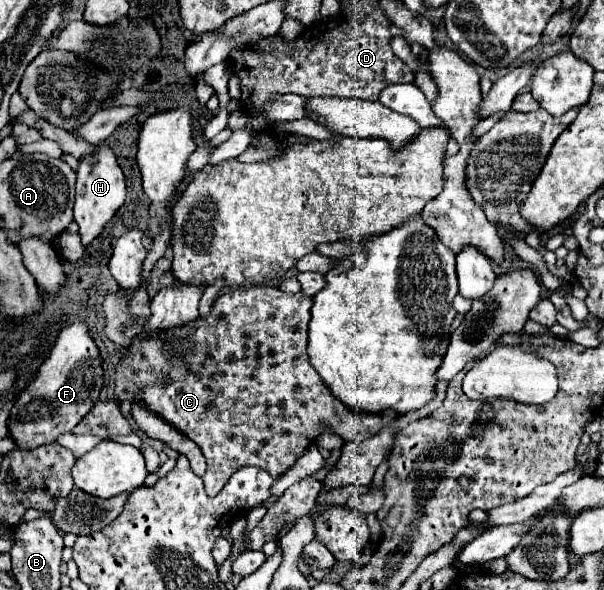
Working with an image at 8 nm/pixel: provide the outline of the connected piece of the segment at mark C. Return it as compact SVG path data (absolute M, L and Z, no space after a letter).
M255 286L255 288L249 288L249 290L235 290L231 294L223 294L213 304L211 314L207 318L197 318L189 326L181 326L177 330L163 330L163 332L155 334L153 338L145 338L145 340L135 338L131 342L131 348L121 358L121 362L117 366L115 396L121 402L123 400L133 400L135 396L141 396L143 402L145 402L145 406L149 410L153 410L155 414L159 414L161 418L165 418L167 422L171 422L177 430L181 430L183 434L187 434L201 448L201 452L203 452L203 456L207 460L207 470L203 474L207 496L217 496L219 490L229 482L229 478L233 476L233 472L237 468L243 468L243 466L263 468L263 470L267 470L277 480L317 440L317 436L321 434L321 426L325 430L333 430L345 442L363 442L363 440L369 440L373 434L377 434L381 430L381 416L379 414L365 414L365 416L355 414L343 402L339 402L337 398L333 398L331 390L327 390L327 386L321 380L321 376L313 370L313 366L309 362L309 356L307 356L307 326L309 326L309 318L311 318L311 306L313 306L313 298L307 296L307 294L303 294L303 292L299 292L299 294L287 294L287 292L279 290L279 288L265 288L265 286Z

